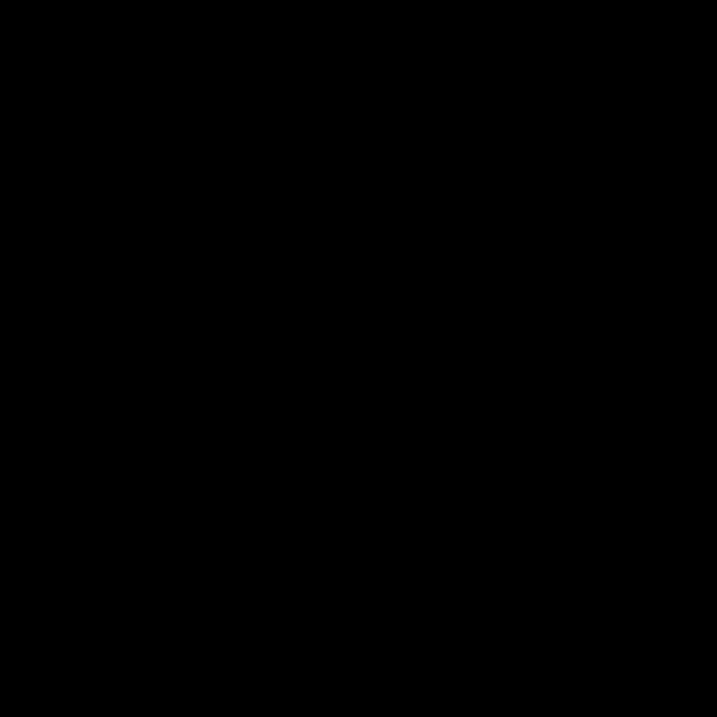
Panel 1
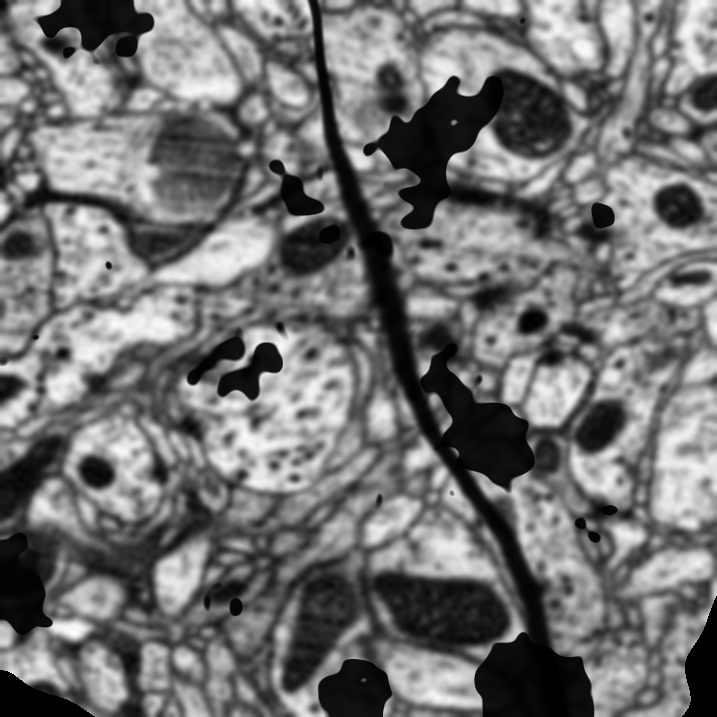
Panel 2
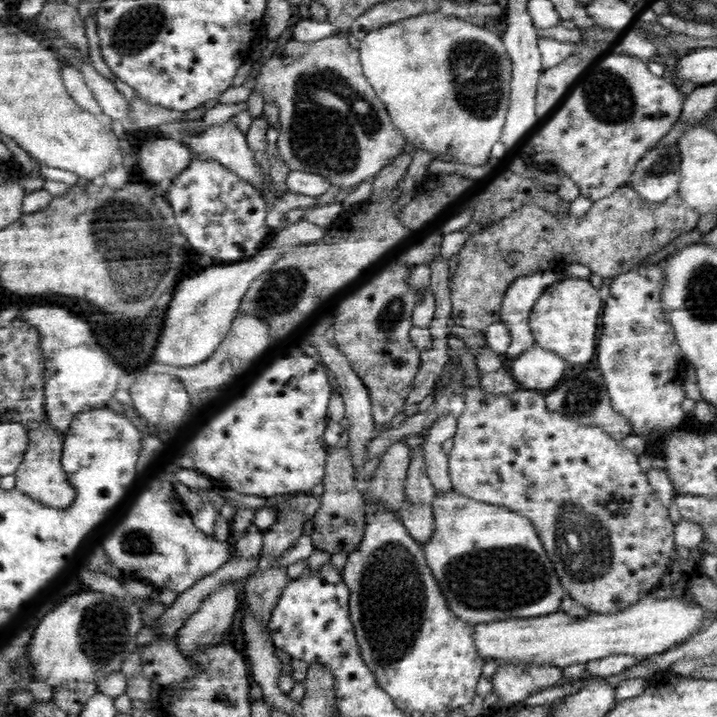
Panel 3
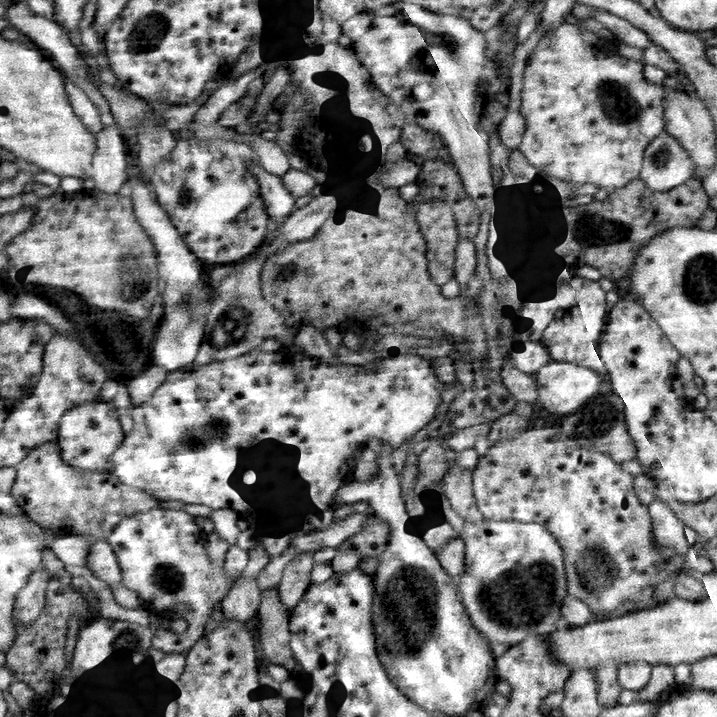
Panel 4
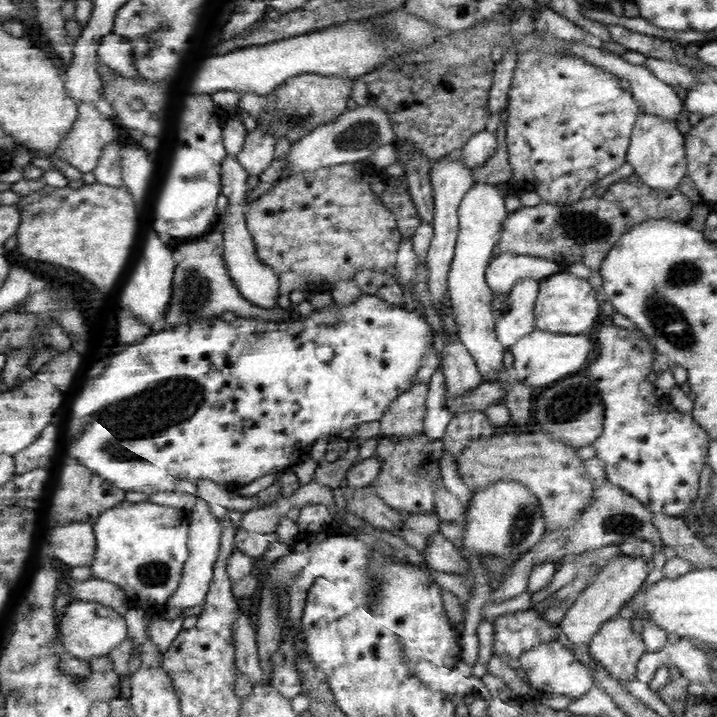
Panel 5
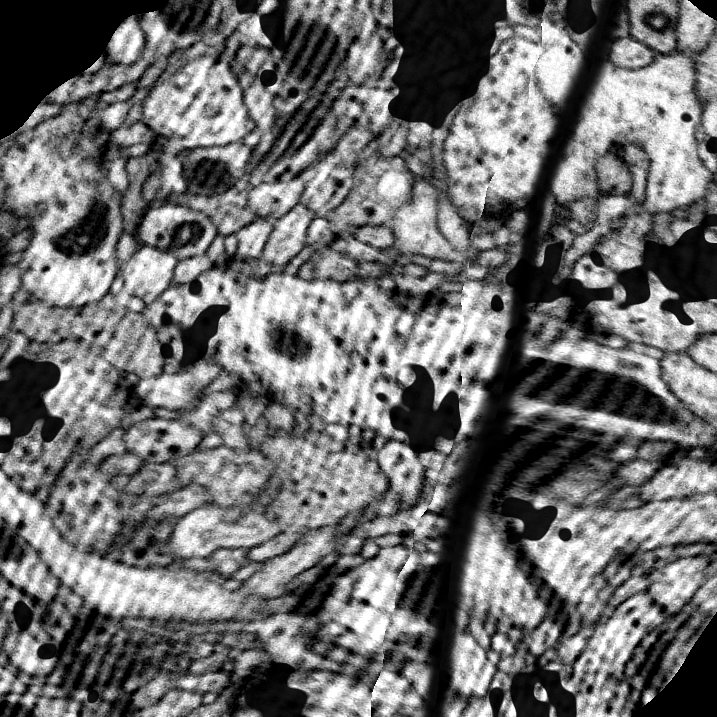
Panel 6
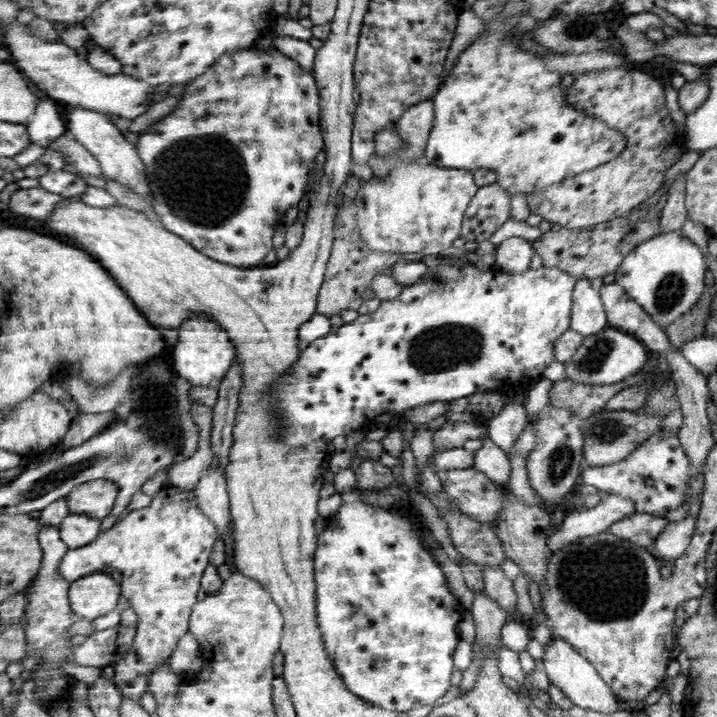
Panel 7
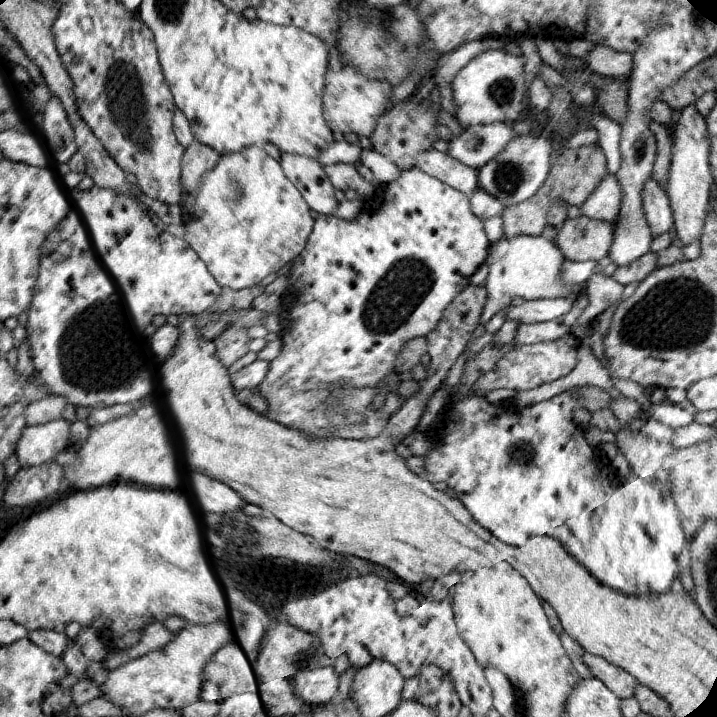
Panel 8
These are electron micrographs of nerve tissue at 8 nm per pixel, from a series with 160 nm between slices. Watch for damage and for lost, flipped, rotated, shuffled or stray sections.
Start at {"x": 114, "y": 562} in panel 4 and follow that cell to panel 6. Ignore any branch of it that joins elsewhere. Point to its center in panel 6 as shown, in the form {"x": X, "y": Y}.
{"x": 712, "y": 351}

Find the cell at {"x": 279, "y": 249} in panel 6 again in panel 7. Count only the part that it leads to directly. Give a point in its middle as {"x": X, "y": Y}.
{"x": 490, "y": 461}

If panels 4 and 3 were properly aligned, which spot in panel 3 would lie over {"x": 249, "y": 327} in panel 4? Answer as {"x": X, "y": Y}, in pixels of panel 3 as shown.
{"x": 260, "y": 334}

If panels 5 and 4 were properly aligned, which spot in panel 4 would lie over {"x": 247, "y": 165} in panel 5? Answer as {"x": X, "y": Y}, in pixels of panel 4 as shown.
{"x": 297, "y": 197}

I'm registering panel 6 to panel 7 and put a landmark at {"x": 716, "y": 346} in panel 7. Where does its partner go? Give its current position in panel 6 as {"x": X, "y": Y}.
{"x": 72, "y": 174}

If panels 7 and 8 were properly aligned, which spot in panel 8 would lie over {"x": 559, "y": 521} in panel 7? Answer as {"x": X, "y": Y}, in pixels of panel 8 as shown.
{"x": 601, "y": 313}

